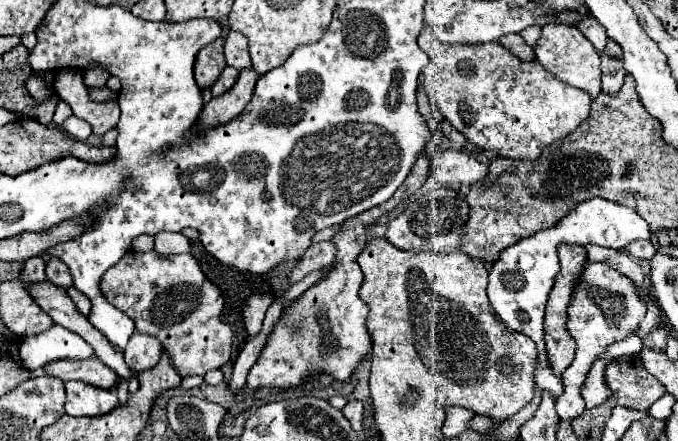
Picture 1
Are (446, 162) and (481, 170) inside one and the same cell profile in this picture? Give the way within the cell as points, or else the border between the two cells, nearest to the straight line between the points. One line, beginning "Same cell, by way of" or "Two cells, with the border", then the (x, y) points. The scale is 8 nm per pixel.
Same cell, by way of (464, 166)

